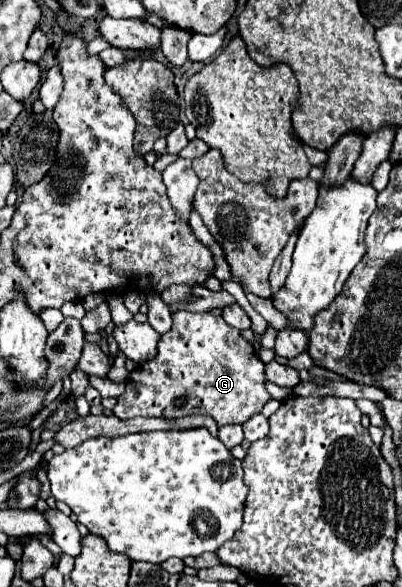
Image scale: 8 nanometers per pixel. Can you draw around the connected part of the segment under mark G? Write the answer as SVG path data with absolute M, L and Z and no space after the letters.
M176 311L172 321L172 329L158 341L156 357L138 365L128 375L126 391L118 397L112 413L118 419L210 415L218 425L242 425L252 415L260 413L270 399L264 363L256 357L252 345L240 331L212 313Z

